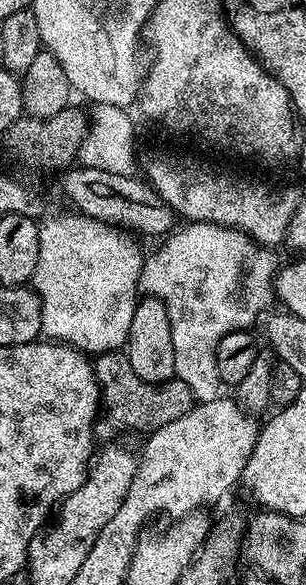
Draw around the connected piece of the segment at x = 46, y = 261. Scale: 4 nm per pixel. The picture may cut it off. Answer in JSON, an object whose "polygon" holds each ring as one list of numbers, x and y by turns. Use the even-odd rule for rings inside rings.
{"polygon":[[72,214,74,216,56,216,47,225,46,223,40,229,40,249,38,250,38,266,34,270,30,281,37,298,40,300,42,308,42,326,41,333,49,341,62,344,71,344,72,347,80,349,85,354,99,354,102,352,115,352,123,349,128,343,130,334,130,321,134,318,134,310,138,299,138,289,140,288,140,265,142,263,142,254,135,246,131,244,124,236,119,236,115,227,101,224,99,220,91,220,88,216,81,214]]}

